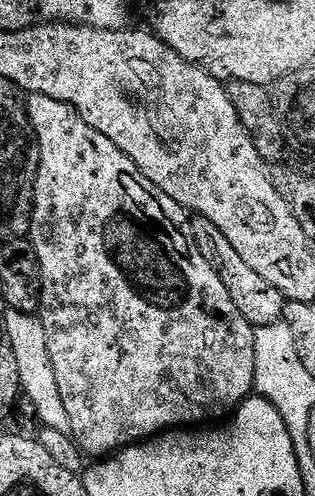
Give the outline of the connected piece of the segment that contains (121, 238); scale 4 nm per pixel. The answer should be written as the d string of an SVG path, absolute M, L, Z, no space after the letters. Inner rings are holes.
M28 94L26 105L32 131L36 133L36 141L40 144L40 167L36 173L30 231L30 241L40 265L42 280L38 317L45 328L46 345L49 348L54 377L58 380L62 406L66 408L66 416L69 417L67 429L75 438L77 446L88 456L111 456L118 450L124 450L138 442L146 442L161 432L173 428L200 428L205 424L219 423L235 414L236 409L253 393L256 385L256 331L248 323L246 316L242 316L242 312L234 308L234 300L230 300L226 284L218 280L218 272L214 272L214 268L210 268L210 264L206 264L206 260L198 252L192 235L189 211L170 200L170 196L166 196L166 192L162 192L162 188L158 188L154 180L146 180L134 160L130 160L130 156L123 154L111 140L102 136L102 132L90 128L90 124L80 118L73 106L41 94Z

